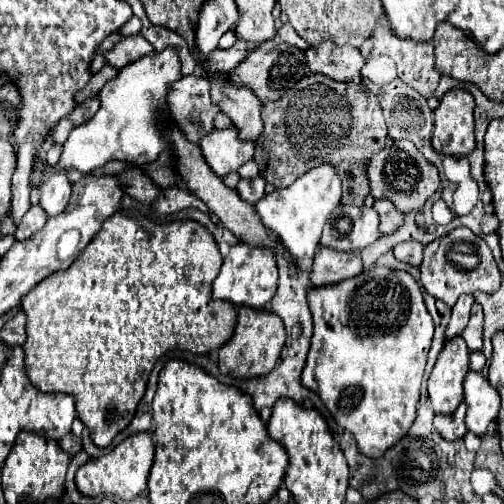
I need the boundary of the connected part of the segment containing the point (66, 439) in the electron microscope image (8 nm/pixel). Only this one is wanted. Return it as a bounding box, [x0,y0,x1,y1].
[60,432,82,454]

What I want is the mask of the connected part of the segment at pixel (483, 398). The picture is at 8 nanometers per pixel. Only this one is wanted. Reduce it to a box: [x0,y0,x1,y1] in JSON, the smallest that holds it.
[464,372,500,436]

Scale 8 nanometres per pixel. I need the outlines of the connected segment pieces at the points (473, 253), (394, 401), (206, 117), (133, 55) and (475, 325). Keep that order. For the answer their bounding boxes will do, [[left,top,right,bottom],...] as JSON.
[[420,228,500,306],[302,266,434,458],[168,74,220,146],[106,34,154,70],[462,304,482,352]]

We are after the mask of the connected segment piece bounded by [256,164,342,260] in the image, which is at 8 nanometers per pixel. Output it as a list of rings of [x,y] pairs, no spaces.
[[[322,164],[300,176],[292,186],[266,194],[256,204],[256,212],[260,214],[262,224],[284,242],[290,256],[294,260],[302,260],[304,256],[314,258],[316,250],[320,248],[322,226],[330,218],[330,212],[342,206],[340,200],[342,200],[342,182],[338,180],[338,174],[334,172],[334,168],[330,168],[330,164]]]

